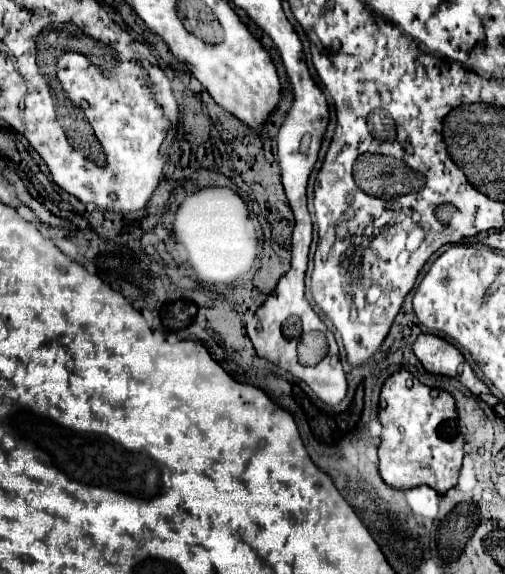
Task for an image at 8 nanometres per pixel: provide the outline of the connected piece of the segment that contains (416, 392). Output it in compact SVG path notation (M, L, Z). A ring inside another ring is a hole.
M406 370L392 374L382 386L378 412L382 424L378 470L382 480L402 490L426 484L444 494L454 488L464 456L464 438L456 418L456 404L448 392L424 386Z

